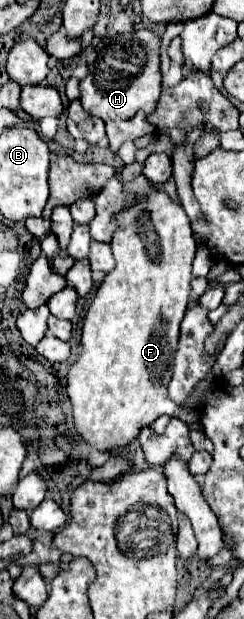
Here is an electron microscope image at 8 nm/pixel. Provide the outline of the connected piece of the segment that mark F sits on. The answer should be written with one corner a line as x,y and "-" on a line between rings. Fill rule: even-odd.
152,190
142,204
134,204
120,214
118,230
110,246
116,266
106,274
104,282
96,290
96,298
92,300
82,326
82,354
66,376
66,396
72,404
76,432
100,452
122,450
138,438
138,432
144,426
164,414
176,416
180,410
178,404
168,398
168,382
172,376
170,366
178,346
180,322
192,290
192,260
196,254
196,240
184,208
164,192
156,190
-
154,248
158,248
156,262
148,256
148,250

